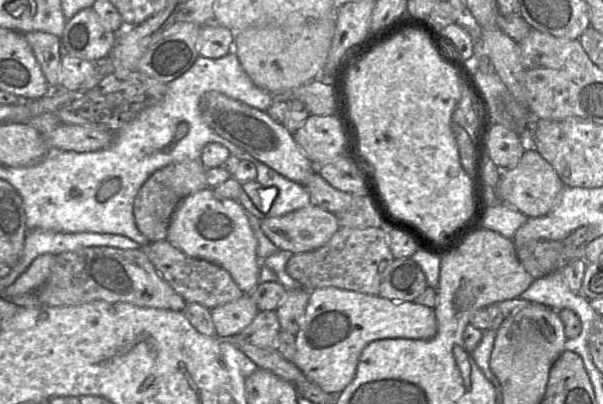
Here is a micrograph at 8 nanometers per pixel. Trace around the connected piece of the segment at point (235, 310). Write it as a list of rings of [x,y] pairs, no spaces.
[[[249,294],[210,311],[218,338],[232,338],[247,327],[259,312]]]

